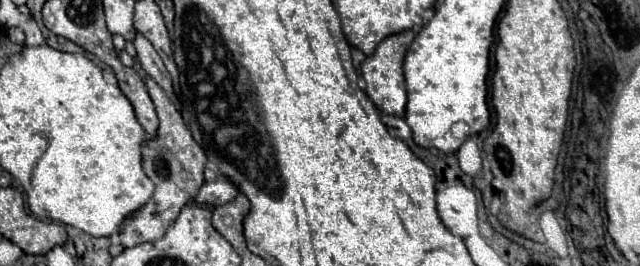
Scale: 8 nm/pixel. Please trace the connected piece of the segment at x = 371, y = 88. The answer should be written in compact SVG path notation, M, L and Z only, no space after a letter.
M404 31L400 35L390 35L382 43L378 43L376 51L366 57L366 61L360 65L360 73L366 81L366 95L372 99L372 103L382 111L390 115L404 115L406 107L406 85L404 85L404 71L402 71L402 61L404 55L414 39L412 31Z

